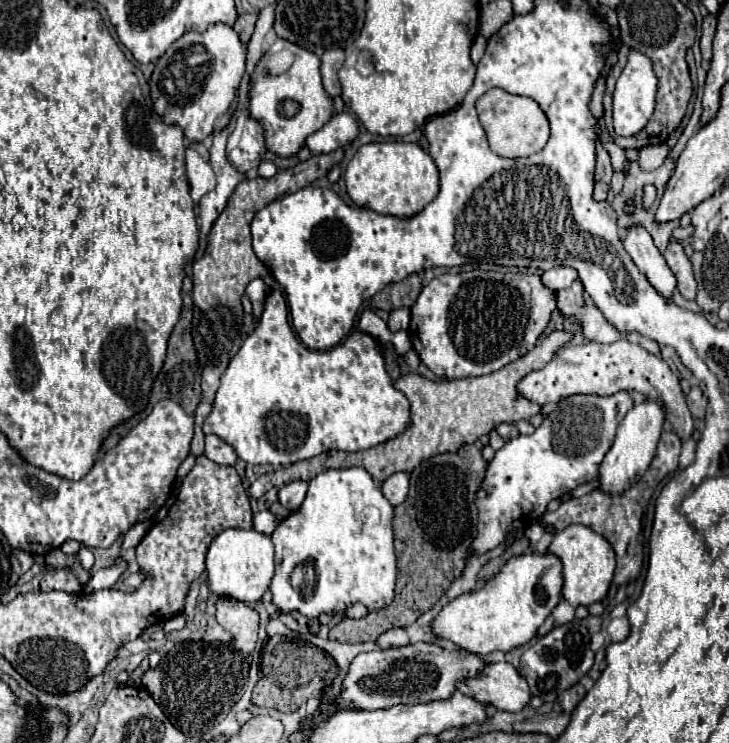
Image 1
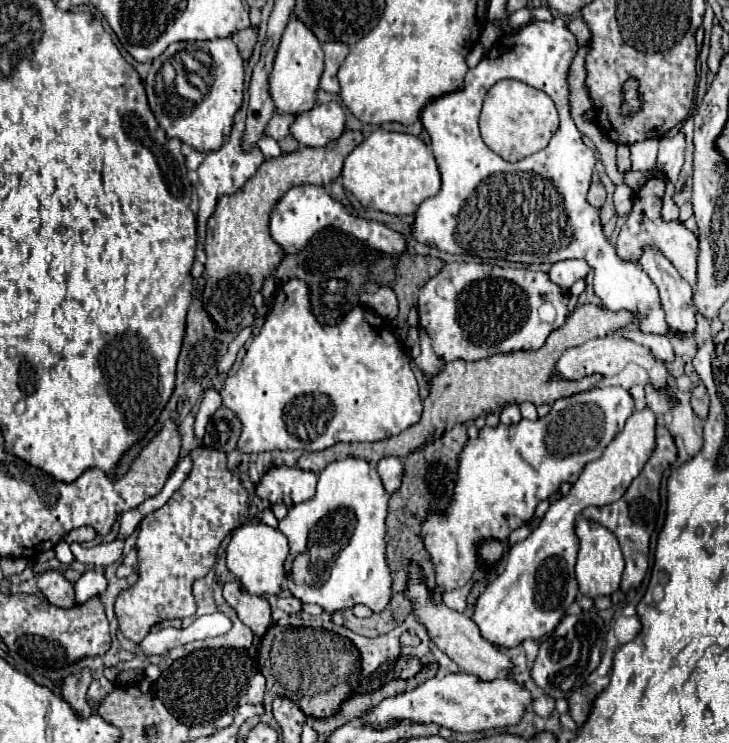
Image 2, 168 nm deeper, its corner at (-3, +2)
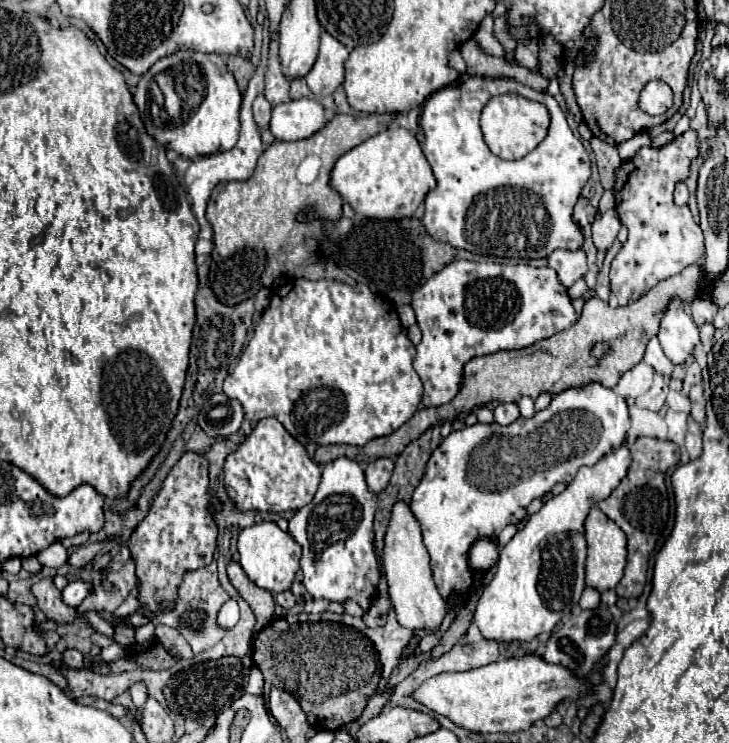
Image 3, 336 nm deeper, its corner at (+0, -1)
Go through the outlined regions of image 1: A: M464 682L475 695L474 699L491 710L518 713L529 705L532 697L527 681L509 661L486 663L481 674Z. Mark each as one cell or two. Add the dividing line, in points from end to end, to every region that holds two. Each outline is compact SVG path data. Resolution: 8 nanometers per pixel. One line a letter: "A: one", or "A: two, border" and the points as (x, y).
A: one

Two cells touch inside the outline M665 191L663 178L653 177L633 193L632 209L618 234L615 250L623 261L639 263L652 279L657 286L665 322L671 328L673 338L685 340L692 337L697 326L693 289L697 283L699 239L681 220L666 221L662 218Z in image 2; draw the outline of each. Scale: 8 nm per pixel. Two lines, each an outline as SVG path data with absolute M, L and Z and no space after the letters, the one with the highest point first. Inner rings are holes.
M653 177L646 180L645 184L633 193L632 209L626 218L626 224L621 227L618 234L615 250L623 261L639 263L644 248L655 248L674 265L690 287L694 288L697 283L699 239L697 234L686 228L681 220L666 221L662 218L665 191L666 183L663 178Z
M644 248L643 253L639 260L639 265L643 268L644 272L648 274L648 277L652 279L654 285L657 286L657 291L660 297L660 303L665 313L665 322L668 328L671 328L671 334L673 338L685 340L692 337L694 330L696 330L696 315L697 310L693 304L693 287L690 287L687 280L684 280L683 276L680 276L678 270L674 268L674 265L655 248Z

